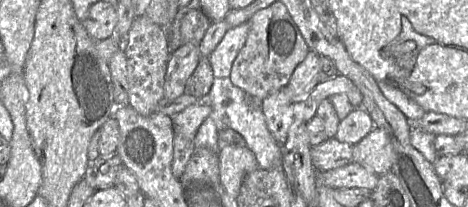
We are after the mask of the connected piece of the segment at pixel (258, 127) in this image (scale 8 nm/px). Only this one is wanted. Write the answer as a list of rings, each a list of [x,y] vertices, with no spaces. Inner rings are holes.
[[[229,77],[215,78],[209,93],[201,98],[210,97],[212,112],[200,125],[194,139],[194,147],[207,148],[218,153],[218,131],[231,128],[237,131],[245,140],[248,147],[255,155],[257,164],[261,169],[282,167],[282,147],[274,140],[267,129],[265,118],[260,108],[250,104],[250,97],[239,87],[236,87]]]

